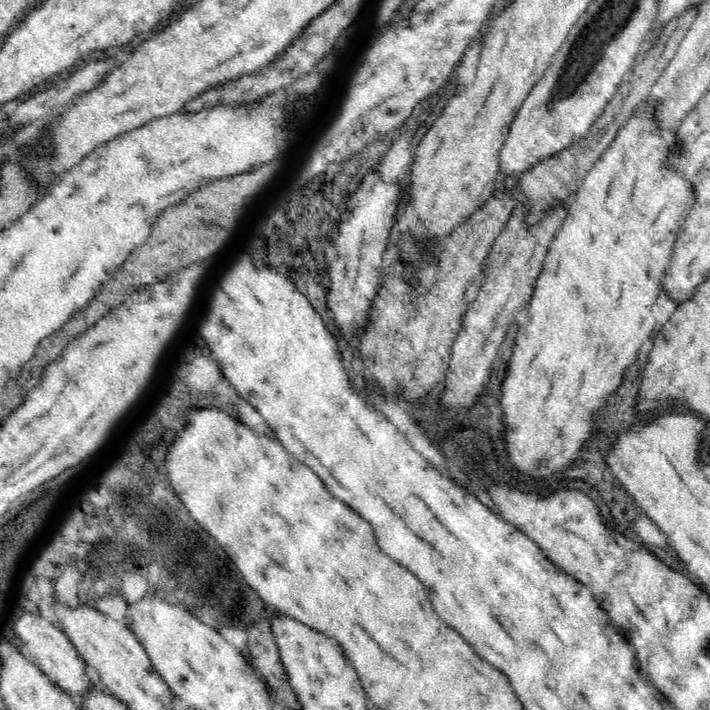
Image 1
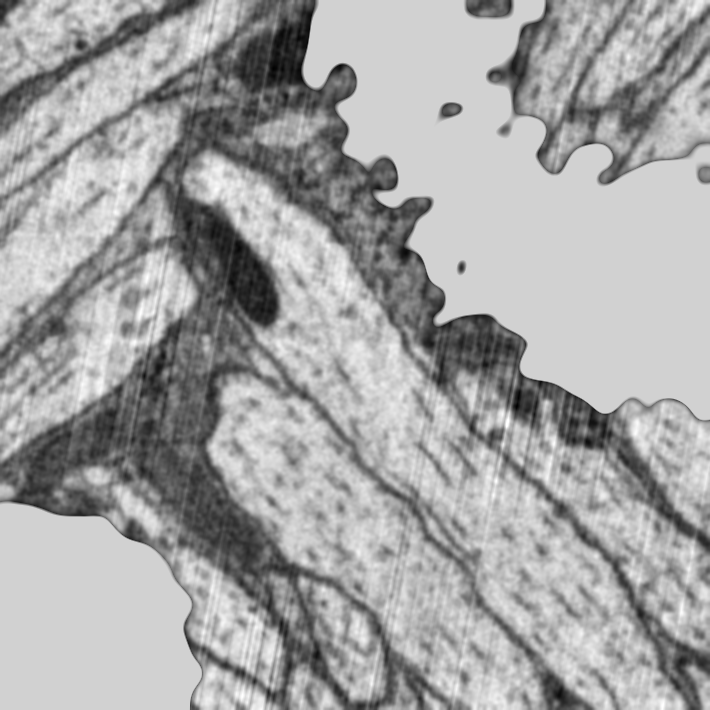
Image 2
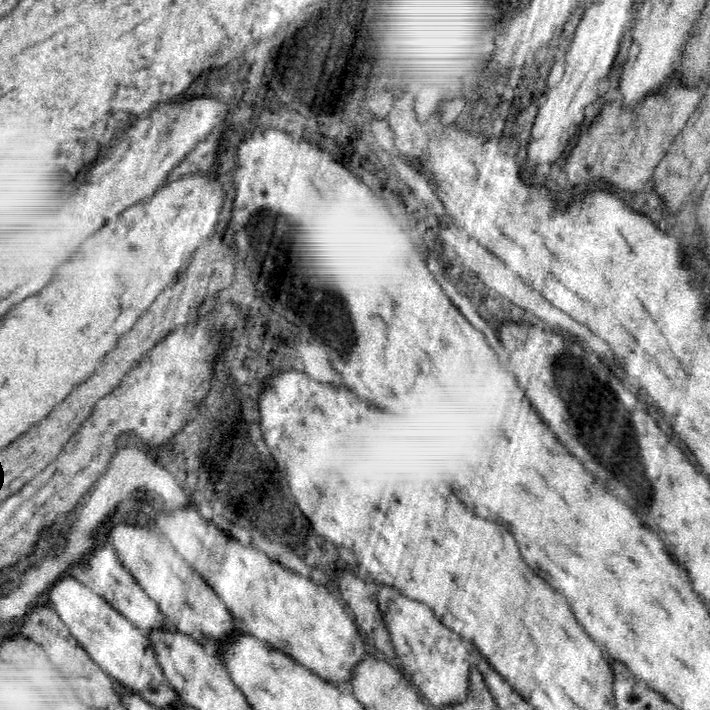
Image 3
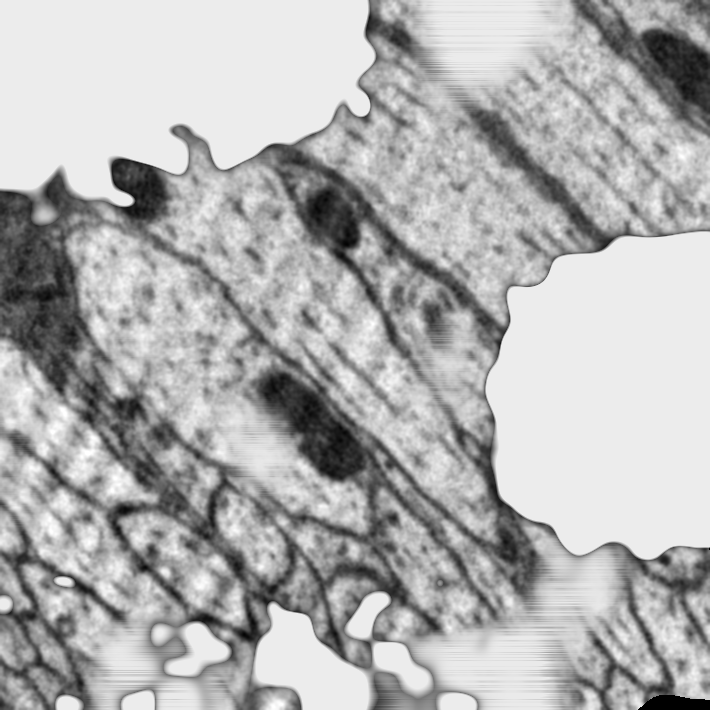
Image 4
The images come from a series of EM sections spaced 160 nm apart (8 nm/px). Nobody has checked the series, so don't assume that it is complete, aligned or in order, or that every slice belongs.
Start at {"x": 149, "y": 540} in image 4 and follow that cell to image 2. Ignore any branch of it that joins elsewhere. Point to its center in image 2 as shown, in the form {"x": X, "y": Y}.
{"x": 315, "y": 704}

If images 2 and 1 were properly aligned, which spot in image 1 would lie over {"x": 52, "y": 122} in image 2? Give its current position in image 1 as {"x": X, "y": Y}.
{"x": 35, "y": 160}

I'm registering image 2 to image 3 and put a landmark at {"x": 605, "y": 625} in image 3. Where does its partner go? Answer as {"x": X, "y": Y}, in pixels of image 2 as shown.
{"x": 515, "y": 605}

